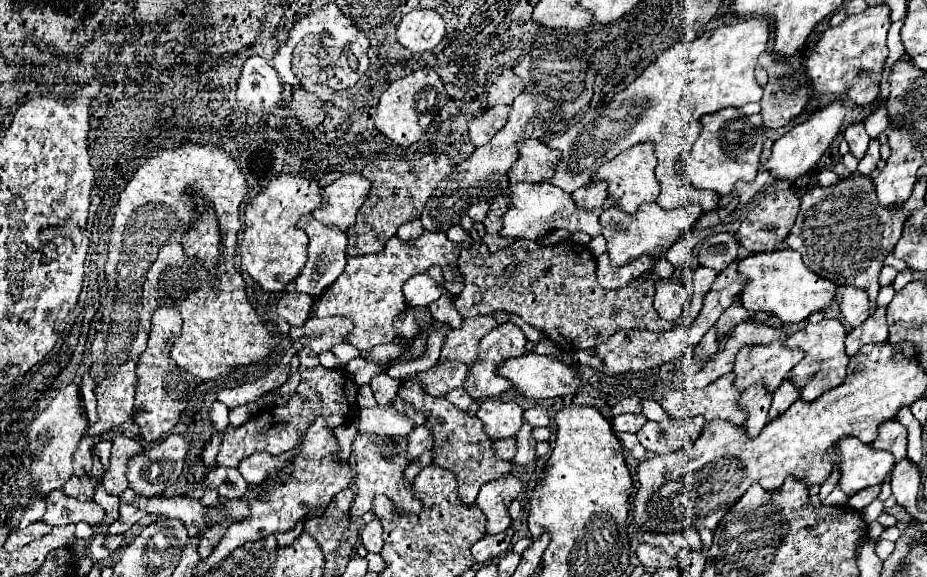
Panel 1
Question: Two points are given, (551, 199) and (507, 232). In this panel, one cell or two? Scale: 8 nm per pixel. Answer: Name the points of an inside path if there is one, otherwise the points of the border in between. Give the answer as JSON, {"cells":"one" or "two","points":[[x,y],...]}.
{"cells":"one","points":[[528,214]]}

